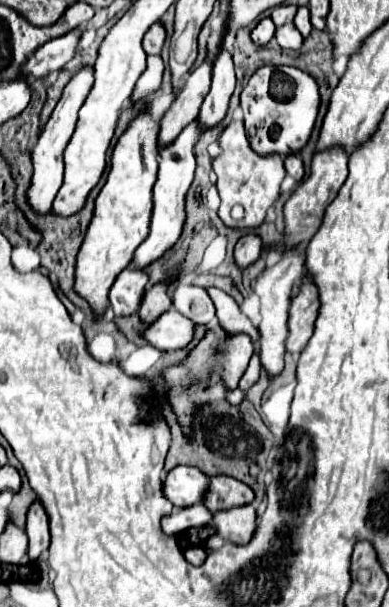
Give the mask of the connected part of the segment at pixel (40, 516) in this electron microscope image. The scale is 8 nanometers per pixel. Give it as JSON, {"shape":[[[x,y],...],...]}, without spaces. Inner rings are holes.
{"shape":[[[36,499],[26,515],[26,533],[30,539],[30,557],[38,557],[40,551],[46,551],[50,545],[50,531],[48,531],[48,513],[44,511],[42,503]]]}

